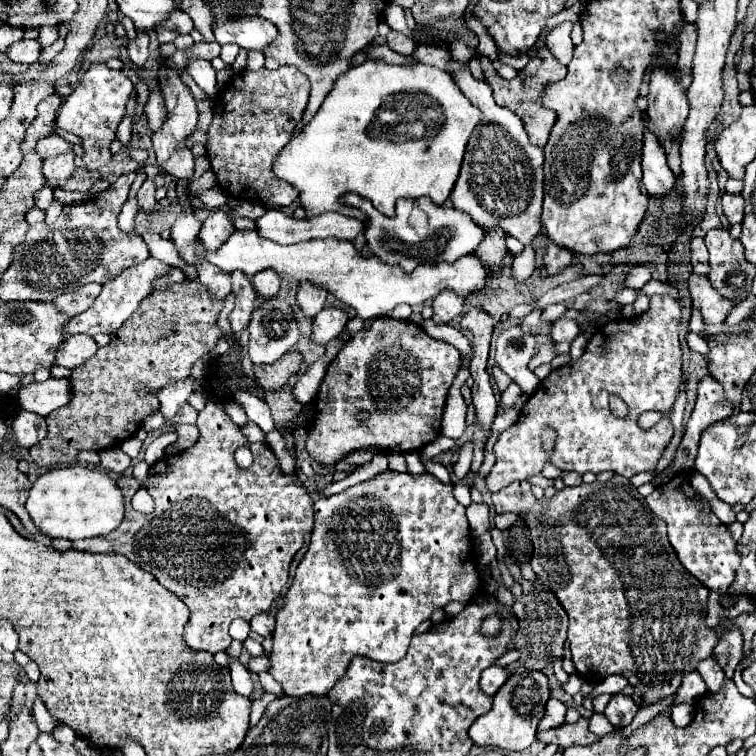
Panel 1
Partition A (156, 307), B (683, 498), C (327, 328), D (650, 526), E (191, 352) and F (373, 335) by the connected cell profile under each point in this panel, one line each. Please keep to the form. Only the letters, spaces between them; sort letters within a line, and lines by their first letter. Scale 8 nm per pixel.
A E
B
C
D
F

